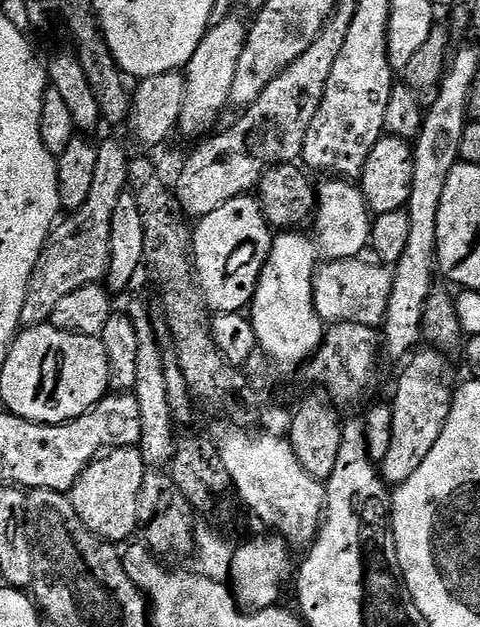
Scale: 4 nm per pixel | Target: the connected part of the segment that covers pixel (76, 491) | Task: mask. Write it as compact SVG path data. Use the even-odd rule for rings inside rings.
M121 446L108 450L90 462L81 472L75 486L69 491L73 508L81 516L81 524L99 538L112 544L126 543L131 533L141 526L141 486L148 472L148 465L135 446Z

